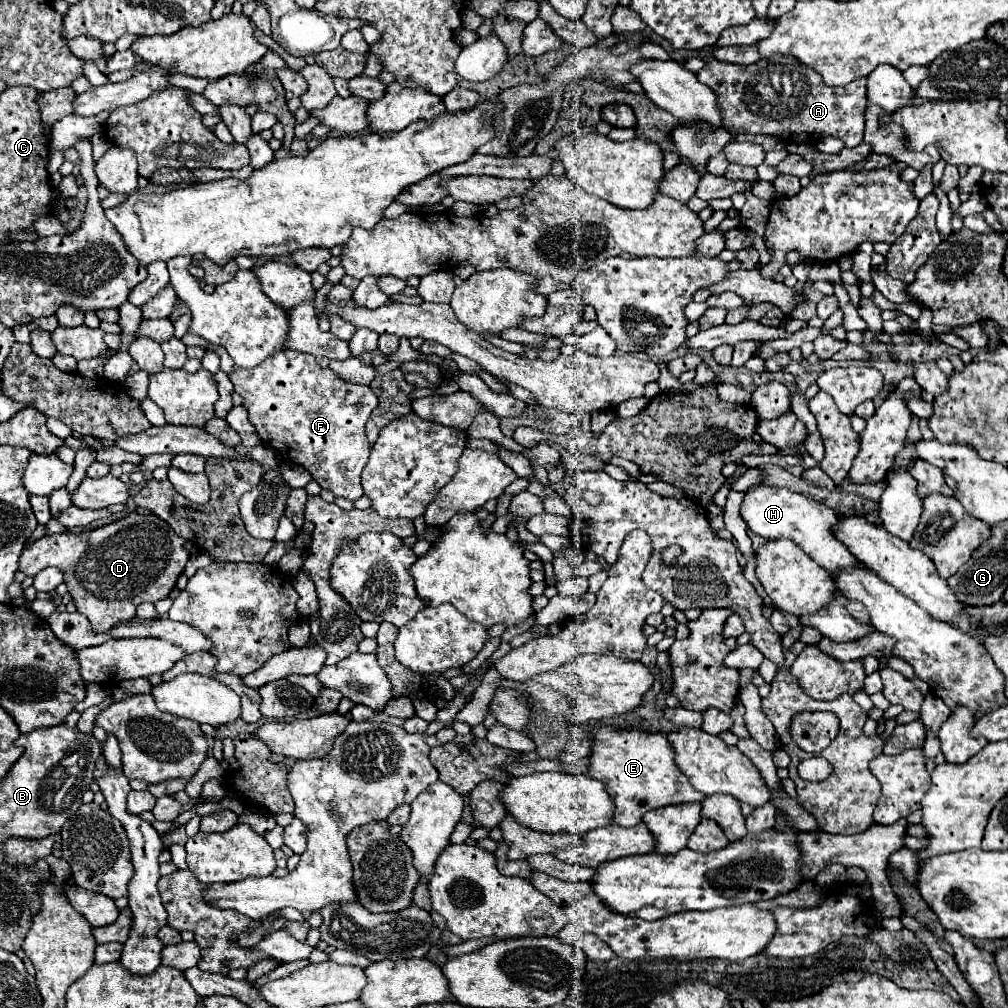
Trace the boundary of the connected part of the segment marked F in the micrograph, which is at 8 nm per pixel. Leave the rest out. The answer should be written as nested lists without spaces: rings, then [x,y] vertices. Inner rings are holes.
[[[282,350],[274,356],[268,356],[262,364],[254,368],[234,366],[230,380],[234,384],[234,392],[244,398],[242,406],[248,410],[248,418],[258,436],[264,444],[272,446],[282,456],[282,460],[306,468],[310,476],[322,488],[328,488],[334,496],[352,502],[362,496],[360,472],[366,466],[370,454],[370,446],[364,438],[364,426],[372,410],[378,406],[378,396],[370,390],[370,386],[344,382],[330,368],[320,368],[314,356],[294,350]]]

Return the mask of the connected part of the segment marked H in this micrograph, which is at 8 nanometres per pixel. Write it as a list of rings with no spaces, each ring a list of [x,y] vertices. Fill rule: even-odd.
[[[758,484],[744,492],[744,500],[740,504],[740,516],[746,522],[748,530],[762,538],[790,538],[794,540],[814,562],[826,568],[830,574],[836,574],[842,568],[858,566],[860,562],[850,554],[850,550],[840,544],[832,534],[832,524],[838,522],[834,510],[830,510],[824,502],[816,502],[814,498],[802,496],[798,492],[786,492],[784,488]]]

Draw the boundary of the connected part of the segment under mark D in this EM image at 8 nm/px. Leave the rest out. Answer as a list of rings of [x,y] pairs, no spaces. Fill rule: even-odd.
[[[132,512],[126,518],[106,524],[96,530],[88,530],[82,534],[50,534],[36,542],[30,542],[22,556],[20,556],[20,570],[26,576],[36,576],[40,570],[48,566],[56,566],[64,572],[64,582],[68,586],[68,592],[72,594],[72,600],[78,606],[78,612],[84,614],[94,632],[108,632],[120,622],[128,622],[136,616],[136,608],[142,602],[158,602],[166,598],[172,588],[176,586],[178,576],[184,572],[184,566],[188,562],[188,552],[182,548],[184,540],[172,532],[170,526],[166,526],[164,520],[160,520],[154,514],[138,514]]]

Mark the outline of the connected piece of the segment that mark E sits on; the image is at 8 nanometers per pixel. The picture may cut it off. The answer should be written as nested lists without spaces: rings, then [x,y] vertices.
[[[600,724],[592,730],[592,754],[588,776],[602,782],[616,804],[612,824],[636,826],[642,814],[652,808],[682,802],[702,802],[704,796],[690,786],[690,782],[672,764],[672,748],[664,734],[650,734],[640,728],[618,728]]]

